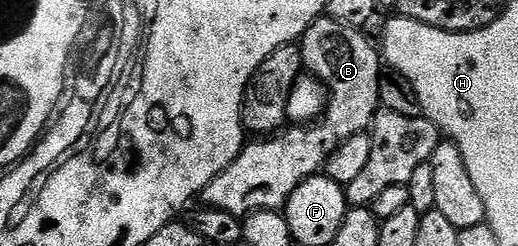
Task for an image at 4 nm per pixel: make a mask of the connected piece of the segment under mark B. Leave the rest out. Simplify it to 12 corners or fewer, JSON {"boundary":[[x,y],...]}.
{"boundary":[[327,16],[298,45],[319,120],[252,140],[202,195],[283,211],[381,109],[382,58]]}

